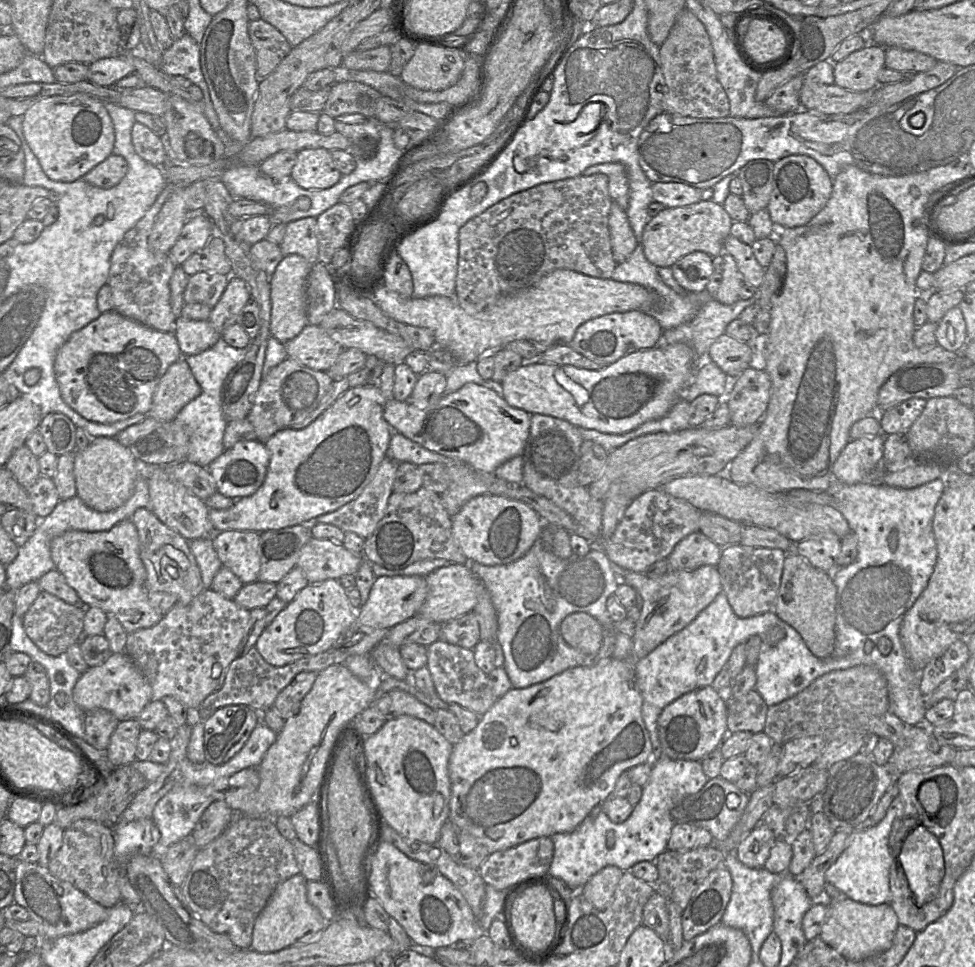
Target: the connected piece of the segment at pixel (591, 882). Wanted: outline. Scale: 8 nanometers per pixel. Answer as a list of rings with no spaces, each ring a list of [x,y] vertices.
[[[606,866],[586,882],[581,893],[594,908],[603,910],[612,902],[623,873],[624,871],[616,866]]]

